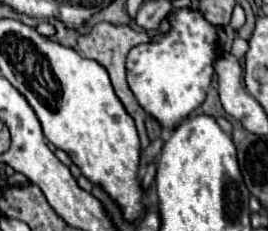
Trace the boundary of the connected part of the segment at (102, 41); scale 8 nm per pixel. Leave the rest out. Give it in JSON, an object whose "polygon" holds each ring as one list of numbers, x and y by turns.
{"polygon":[[100,22,98,26,92,28,90,34,78,38,78,48,76,48,76,52,78,52,80,56,90,58,90,60,96,60,100,66,104,66,104,68,108,70,110,80,112,80,112,86,114,86,114,90,116,90,116,96,120,98,120,102,124,104,126,112,134,118,136,128,140,130,140,142,142,142,142,148,146,148,146,146,150,144,150,140,148,140,148,136,146,136,146,128,144,128,144,122,146,122,146,116,148,116,148,114,146,114,146,110,136,102,132,90,130,90,128,84,126,84,126,68,124,68,124,60,126,60,126,54,130,52,132,46,142,44,142,42,148,42,148,40,150,40,150,36,148,36,146,32,142,32,142,30,134,30,134,28,124,26,124,24,122,24,122,26,114,26,114,24,110,24,110,22]]}

